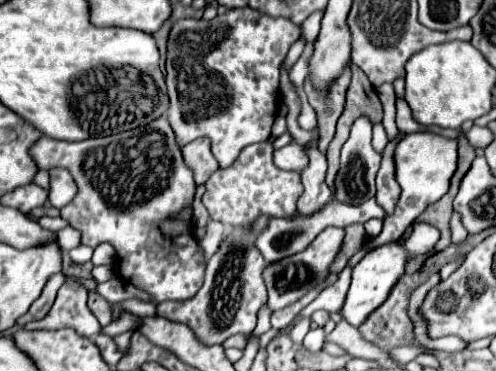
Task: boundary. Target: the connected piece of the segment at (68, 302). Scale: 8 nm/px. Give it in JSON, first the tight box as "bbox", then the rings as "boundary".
{"bbox":[25,279,101,337],"boundary":[[[67,279],[61,285],[51,311],[43,319],[27,323],[25,329],[65,329],[65,327],[71,327],[83,337],[91,337],[91,335],[99,333],[101,325],[87,307],[87,295],[89,295],[87,289],[79,281]]]}

